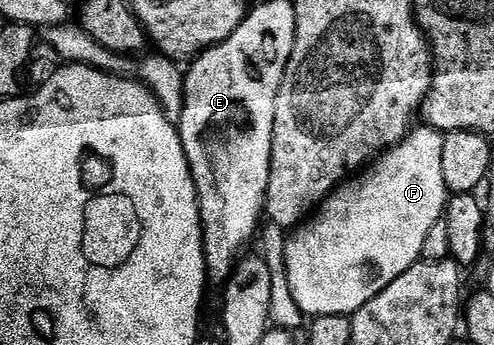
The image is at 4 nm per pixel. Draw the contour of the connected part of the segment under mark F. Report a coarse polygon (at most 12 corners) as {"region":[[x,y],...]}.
{"region":[[417,126],[287,236],[305,316],[351,316],[448,206]]}

